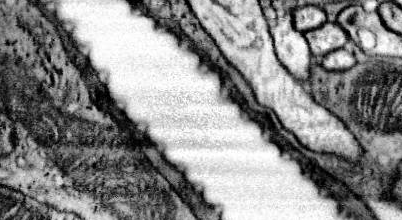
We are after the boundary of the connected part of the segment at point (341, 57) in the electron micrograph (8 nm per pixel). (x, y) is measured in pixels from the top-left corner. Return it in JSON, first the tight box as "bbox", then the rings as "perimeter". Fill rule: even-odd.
{"bbox":[322,49,356,71],"perimeter":[[[336,49],[336,51],[330,51],[324,55],[322,59],[322,67],[328,69],[328,71],[346,71],[350,69],[352,65],[356,63],[354,55],[346,49]]]}

